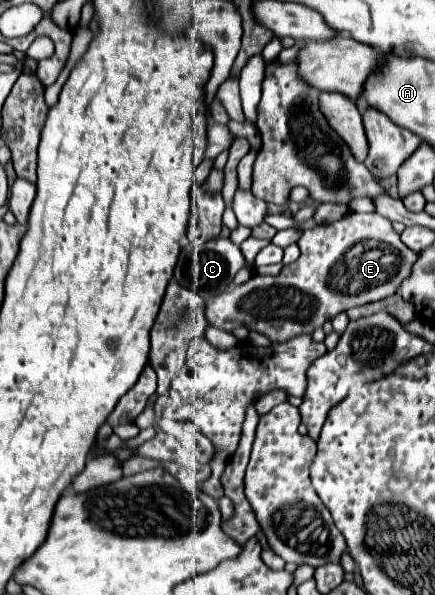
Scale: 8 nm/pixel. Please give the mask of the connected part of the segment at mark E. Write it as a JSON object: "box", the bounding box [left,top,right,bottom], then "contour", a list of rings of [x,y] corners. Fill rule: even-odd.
{"box":[207,211,419,343],"contour":[[[349,211],[349,213],[343,215],[339,221],[333,221],[333,223],[327,223],[327,225],[315,225],[315,227],[311,227],[311,229],[305,229],[303,235],[301,235],[301,239],[299,239],[297,243],[299,243],[299,247],[301,247],[299,259],[293,261],[293,263],[289,263],[289,265],[283,265],[283,269],[281,269],[279,275],[269,277],[269,275],[257,275],[257,273],[255,273],[247,283],[243,283],[243,285],[231,285],[227,291],[223,291],[221,295],[217,295],[217,297],[213,297],[211,301],[207,301],[207,321],[209,321],[209,325],[213,325],[213,327],[217,327],[217,329],[223,329],[223,331],[229,331],[229,333],[231,333],[233,329],[237,329],[237,327],[243,325],[243,327],[247,327],[249,331],[257,331],[257,333],[265,335],[271,343],[285,343],[285,341],[289,341],[291,337],[303,335],[303,333],[311,335],[315,329],[323,327],[325,321],[331,321],[335,315],[339,315],[339,313],[343,313],[343,311],[347,311],[347,309],[351,309],[351,307],[367,305],[367,303],[373,303],[373,301],[379,301],[379,299],[385,299],[385,297],[395,295],[395,293],[399,291],[403,279],[407,279],[407,275],[411,275],[411,267],[413,267],[415,259],[419,257],[415,251],[411,251],[411,249],[401,241],[401,237],[399,237],[399,233],[393,229],[391,221],[385,219],[385,217],[381,217],[379,213],[355,213],[355,211]]]}

